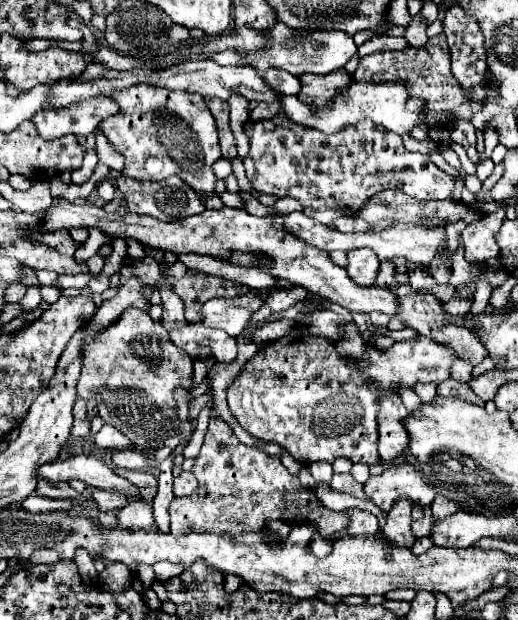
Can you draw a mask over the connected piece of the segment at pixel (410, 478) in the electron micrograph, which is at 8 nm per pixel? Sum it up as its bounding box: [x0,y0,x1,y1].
[364,463,434,513]

